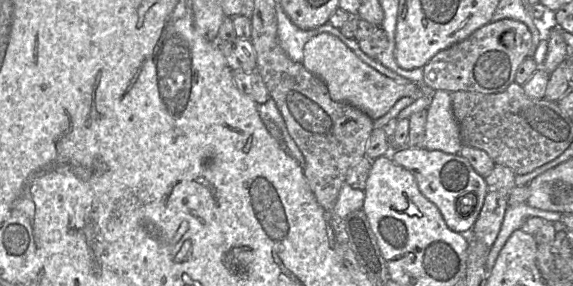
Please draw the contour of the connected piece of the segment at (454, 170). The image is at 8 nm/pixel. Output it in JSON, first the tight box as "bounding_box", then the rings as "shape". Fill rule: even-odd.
{"bounding_box":[390,147,484,235],"shape":[[[409,147],[392,149],[390,158],[413,174],[420,192],[437,206],[446,225],[452,231],[464,235],[471,233],[481,209],[465,216],[458,212],[457,201],[469,193],[474,193],[477,186],[481,187],[481,182],[484,181],[483,177],[473,169],[466,158],[459,153],[450,154],[440,150]]]}

